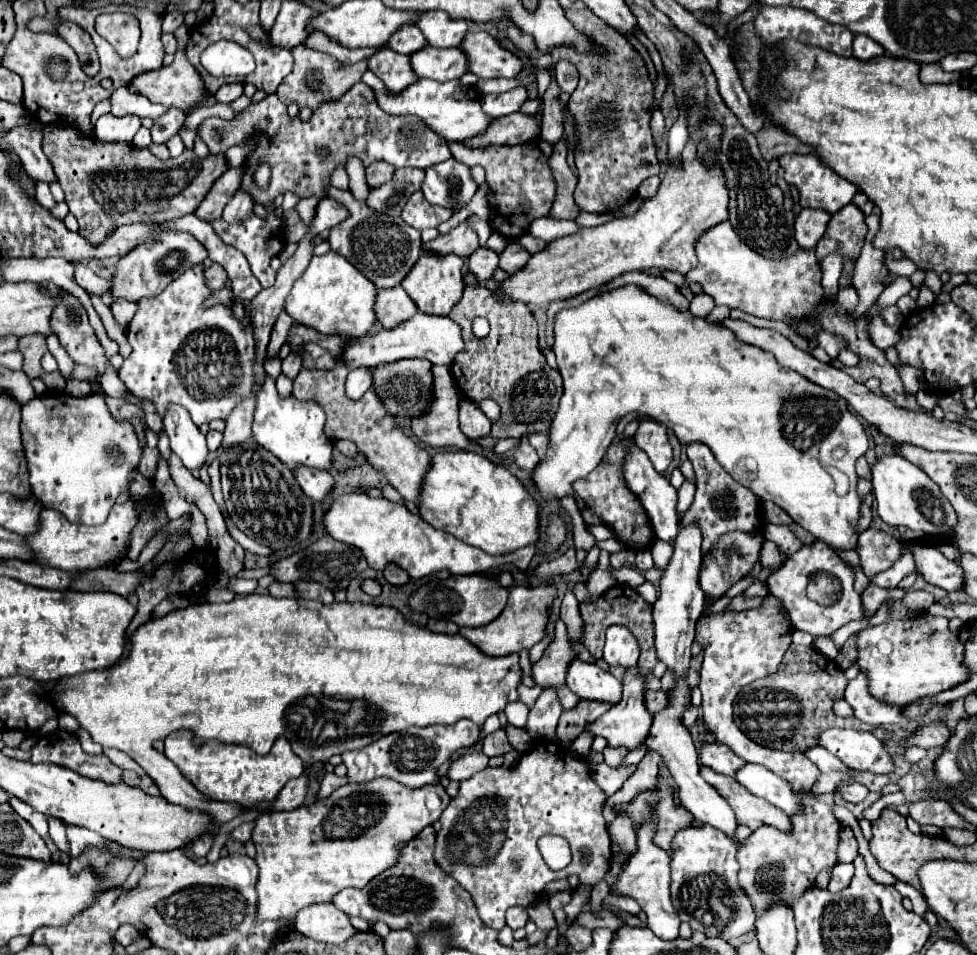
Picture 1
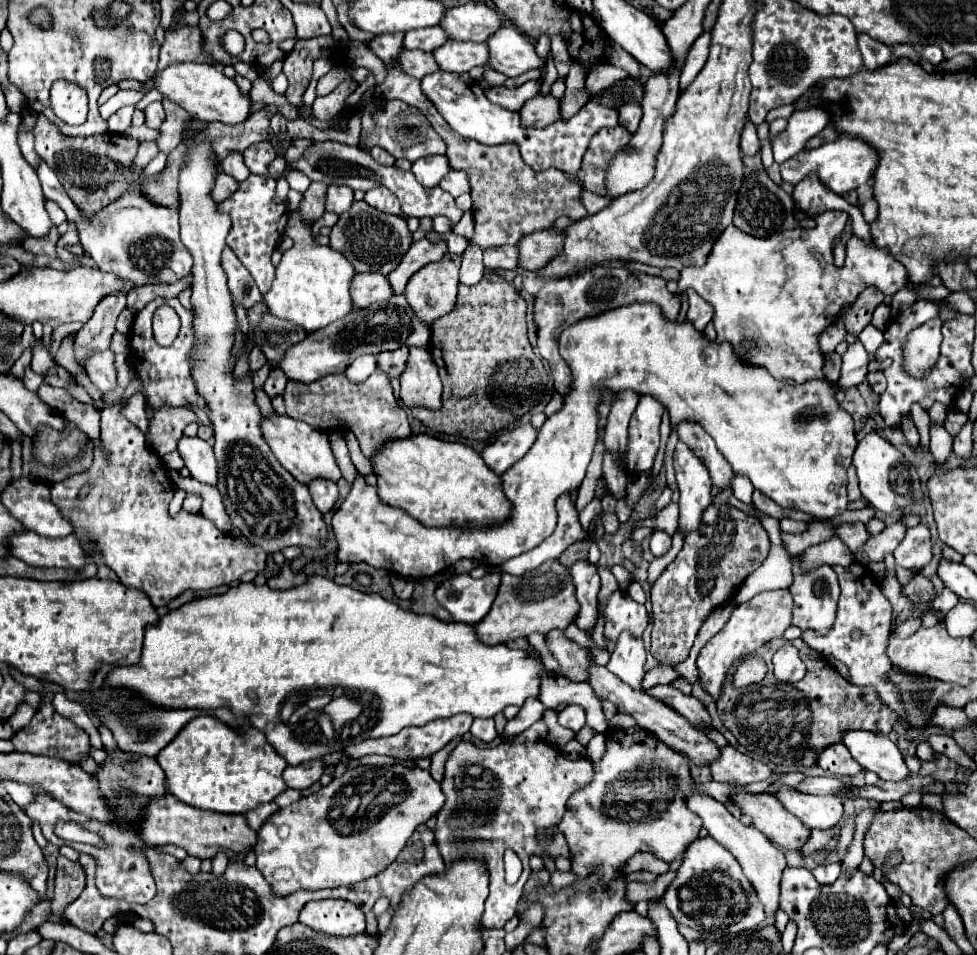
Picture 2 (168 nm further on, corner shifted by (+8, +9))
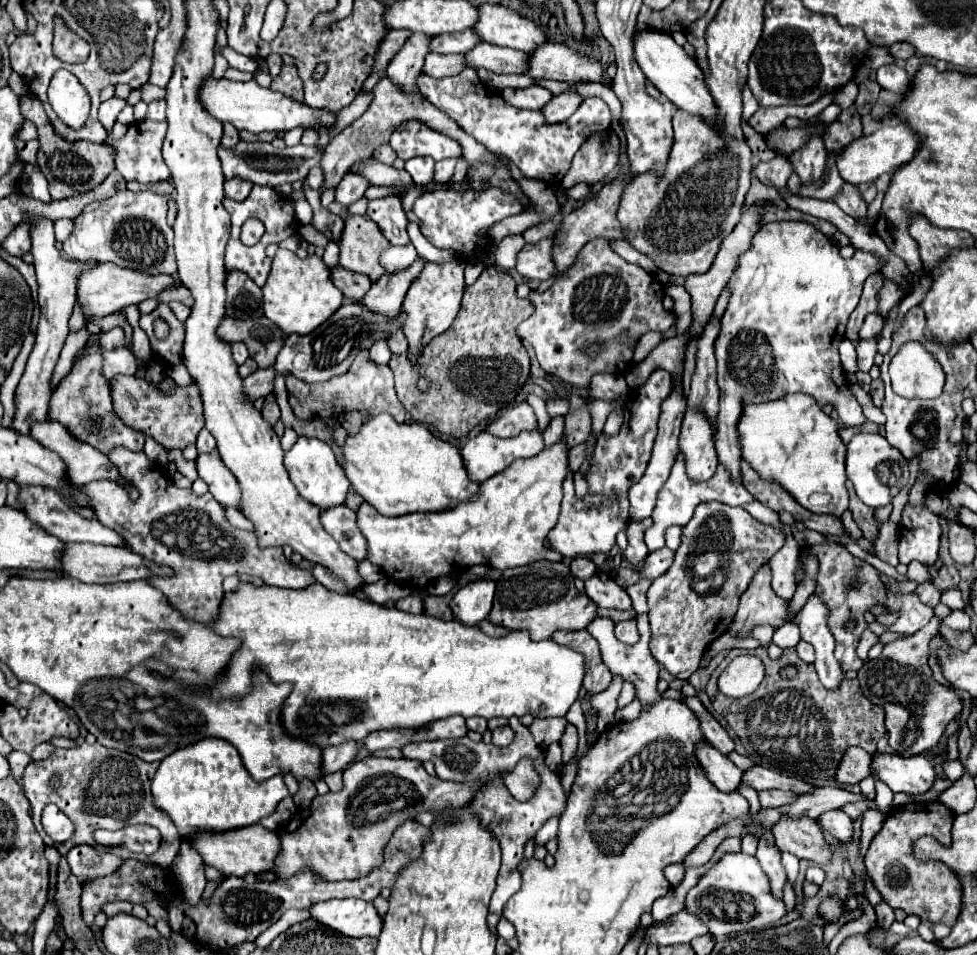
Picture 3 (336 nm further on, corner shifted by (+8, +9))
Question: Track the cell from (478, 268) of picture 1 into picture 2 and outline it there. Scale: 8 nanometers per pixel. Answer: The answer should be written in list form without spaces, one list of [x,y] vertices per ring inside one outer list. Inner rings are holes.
[[[503,246],[503,248],[487,248],[483,252],[483,264],[489,270],[517,270],[519,268],[519,248]]]

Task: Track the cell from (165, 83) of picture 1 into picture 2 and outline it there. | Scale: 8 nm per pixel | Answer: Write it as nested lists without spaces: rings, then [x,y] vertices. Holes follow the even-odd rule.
[[[197,62],[171,64],[157,76],[155,88],[163,94],[163,98],[169,98],[171,102],[185,108],[195,120],[223,120],[227,124],[239,124],[251,114],[251,98],[241,94],[237,82],[219,72],[217,66]]]

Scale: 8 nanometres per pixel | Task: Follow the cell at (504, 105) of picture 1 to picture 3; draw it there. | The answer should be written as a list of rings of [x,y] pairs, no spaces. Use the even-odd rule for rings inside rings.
[[[529,86],[529,88],[505,88],[503,98],[515,106],[515,108],[523,108],[523,110],[539,110],[543,104],[547,104],[553,94],[543,88],[543,86]]]

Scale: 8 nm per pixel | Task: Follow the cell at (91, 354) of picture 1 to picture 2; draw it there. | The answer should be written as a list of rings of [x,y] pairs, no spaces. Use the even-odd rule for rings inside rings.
[[[111,350],[97,352],[97,356],[91,356],[87,360],[87,376],[91,382],[103,392],[111,392],[117,386],[117,368],[115,368],[115,356]]]

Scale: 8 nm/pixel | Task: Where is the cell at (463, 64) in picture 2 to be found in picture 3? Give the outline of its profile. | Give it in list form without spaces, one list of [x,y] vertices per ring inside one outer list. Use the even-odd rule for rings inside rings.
[[[479,42],[475,48],[471,48],[471,52],[465,54],[465,66],[477,70],[485,68],[495,74],[523,74],[525,60],[527,60],[525,52],[487,42]]]

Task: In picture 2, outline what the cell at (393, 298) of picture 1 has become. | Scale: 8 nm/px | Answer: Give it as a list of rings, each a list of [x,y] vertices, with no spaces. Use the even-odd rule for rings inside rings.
[[[379,272],[369,274],[355,274],[351,282],[351,300],[357,308],[369,308],[371,304],[385,302],[391,298],[391,286],[387,284],[385,276],[379,276]]]

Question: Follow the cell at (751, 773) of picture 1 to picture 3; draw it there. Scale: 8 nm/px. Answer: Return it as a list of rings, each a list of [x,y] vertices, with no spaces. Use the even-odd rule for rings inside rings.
[[[827,810],[823,812],[823,816],[817,818],[817,822],[825,832],[829,832],[839,842],[849,842],[853,836],[851,818],[843,810]]]

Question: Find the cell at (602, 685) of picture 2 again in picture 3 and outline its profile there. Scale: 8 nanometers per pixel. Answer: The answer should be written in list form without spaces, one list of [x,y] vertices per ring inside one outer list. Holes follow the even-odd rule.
[[[701,740],[697,744],[695,756],[697,756],[697,762],[703,768],[707,780],[711,780],[719,790],[733,792],[739,788],[743,772],[727,756],[723,756],[717,748],[711,748],[711,744]]]

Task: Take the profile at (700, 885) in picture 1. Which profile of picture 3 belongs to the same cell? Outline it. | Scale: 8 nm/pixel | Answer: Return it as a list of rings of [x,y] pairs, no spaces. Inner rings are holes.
[[[743,852],[725,854],[717,862],[711,862],[707,874],[703,874],[699,882],[689,890],[683,908],[699,916],[713,936],[727,936],[753,928],[769,928],[775,920],[785,916],[785,904],[771,896],[769,880],[759,862],[755,856],[747,856]]]

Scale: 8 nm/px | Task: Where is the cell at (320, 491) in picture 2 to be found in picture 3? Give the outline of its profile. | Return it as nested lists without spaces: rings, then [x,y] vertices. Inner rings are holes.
[[[341,504],[339,508],[327,508],[321,512],[323,528],[341,544],[341,550],[355,560],[363,560],[367,556],[367,542],[355,524],[355,512]]]

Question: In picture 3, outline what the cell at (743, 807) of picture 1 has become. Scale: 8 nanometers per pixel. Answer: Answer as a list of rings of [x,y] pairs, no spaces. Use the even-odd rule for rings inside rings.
[[[783,816],[783,820],[779,820],[771,832],[775,836],[777,848],[787,850],[797,858],[823,864],[831,856],[823,830],[807,816],[801,816],[799,820],[787,820],[787,816]]]

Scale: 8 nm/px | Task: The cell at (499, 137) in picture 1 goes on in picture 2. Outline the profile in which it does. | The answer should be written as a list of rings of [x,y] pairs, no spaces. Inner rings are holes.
[[[551,94],[547,96],[535,96],[521,108],[521,124],[531,128],[547,128],[549,124],[557,122],[561,118],[559,112],[559,100]]]

